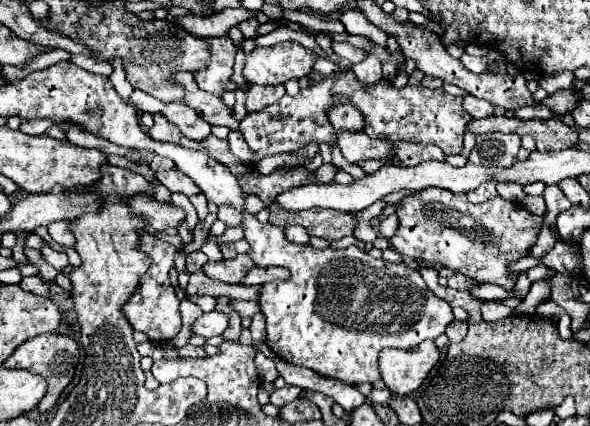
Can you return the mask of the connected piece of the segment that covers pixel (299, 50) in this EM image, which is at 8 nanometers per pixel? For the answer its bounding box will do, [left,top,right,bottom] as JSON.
[243,42,317,86]

